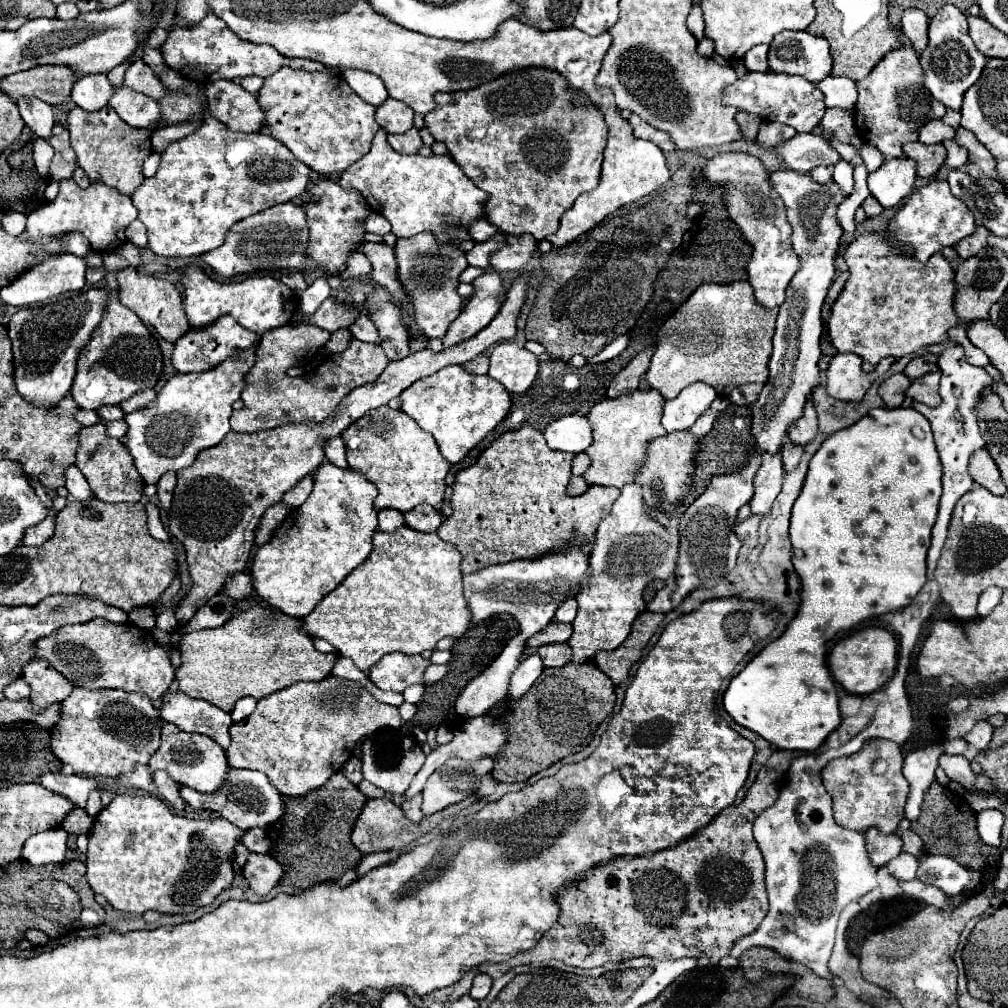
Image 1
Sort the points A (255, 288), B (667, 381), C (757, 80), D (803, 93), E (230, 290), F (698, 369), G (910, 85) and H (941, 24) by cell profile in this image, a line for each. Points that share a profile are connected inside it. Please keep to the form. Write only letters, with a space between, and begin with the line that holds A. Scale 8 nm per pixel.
A E
B F
C D
G
H

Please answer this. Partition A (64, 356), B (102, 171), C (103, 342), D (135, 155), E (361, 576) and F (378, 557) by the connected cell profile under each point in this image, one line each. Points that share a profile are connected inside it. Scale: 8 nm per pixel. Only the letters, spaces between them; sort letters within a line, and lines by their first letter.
A
B D
C
E F

